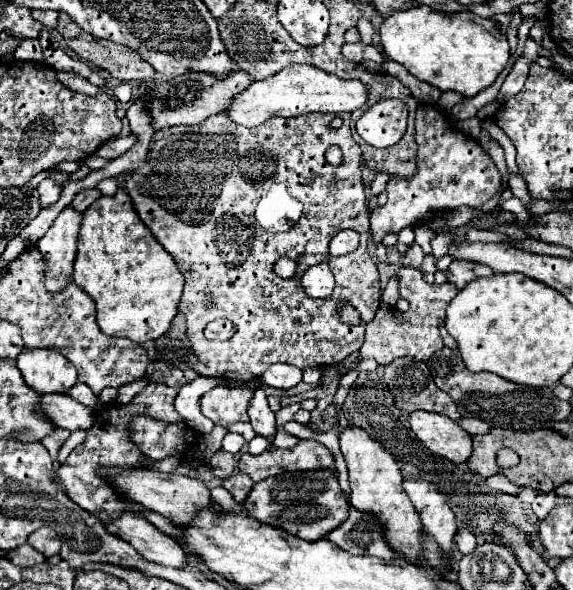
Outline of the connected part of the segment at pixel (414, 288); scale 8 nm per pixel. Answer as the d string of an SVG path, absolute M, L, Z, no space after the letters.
M398 265L394 275L398 277L398 291L400 297L410 301L410 309L406 313L396 309L378 309L376 317L366 325L366 341L358 353L358 359L376 359L378 365L388 365L392 359L398 357L412 357L426 361L432 353L444 347L440 337L440 325L446 319L446 307L450 299L458 293L454 285L448 281L442 285L430 285L424 281L418 269L410 269L406 265Z

